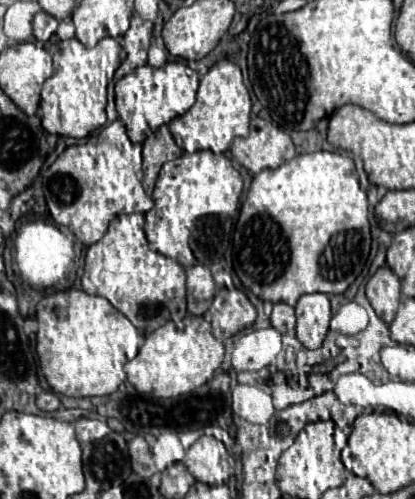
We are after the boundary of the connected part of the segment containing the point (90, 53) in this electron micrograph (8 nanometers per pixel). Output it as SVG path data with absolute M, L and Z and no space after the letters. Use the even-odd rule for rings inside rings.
M111 36L99 40L97 46L87 48L77 38L61 40L53 48L55 74L45 80L41 92L41 122L51 134L63 137L85 138L105 124L107 106L107 84L115 70L123 62L125 52L119 42Z

